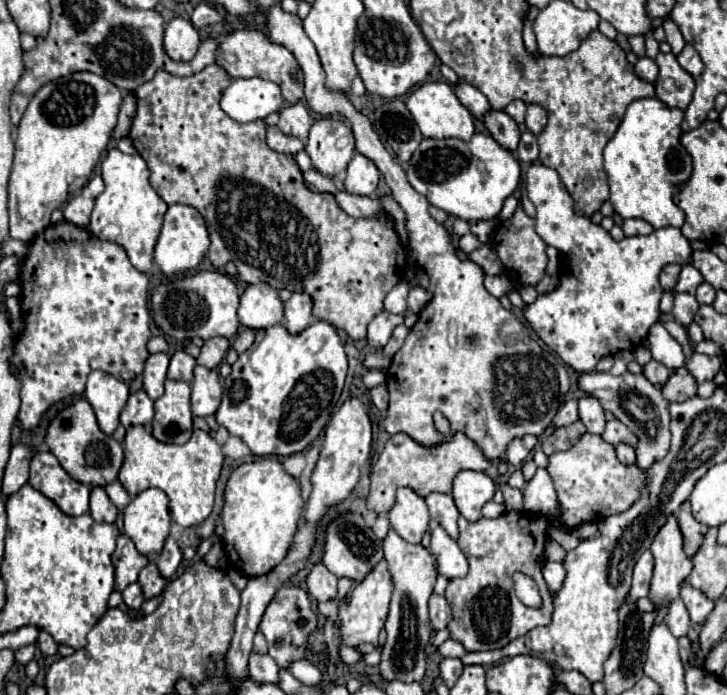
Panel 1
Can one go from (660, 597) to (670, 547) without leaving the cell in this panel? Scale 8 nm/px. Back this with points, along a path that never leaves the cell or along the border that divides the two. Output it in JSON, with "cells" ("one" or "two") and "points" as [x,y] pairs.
{"cells":"one","points":[[671,583]]}

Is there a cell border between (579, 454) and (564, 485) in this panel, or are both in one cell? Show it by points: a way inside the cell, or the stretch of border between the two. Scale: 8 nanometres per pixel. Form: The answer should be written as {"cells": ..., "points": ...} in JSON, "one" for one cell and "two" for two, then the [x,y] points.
{"cells":"one","points":[[570,470]]}

